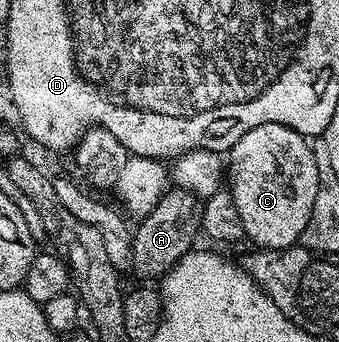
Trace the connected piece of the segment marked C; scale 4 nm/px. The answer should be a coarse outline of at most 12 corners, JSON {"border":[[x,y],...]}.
{"border":[[276,123],[231,146],[243,234],[302,240],[317,201],[311,143]]}

